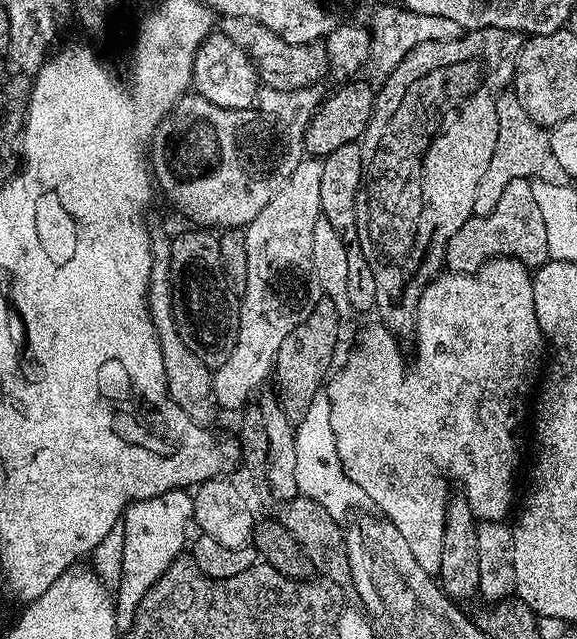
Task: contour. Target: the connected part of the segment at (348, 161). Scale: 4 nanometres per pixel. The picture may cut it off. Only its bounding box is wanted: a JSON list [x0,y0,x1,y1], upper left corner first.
[320,142,376,312]

